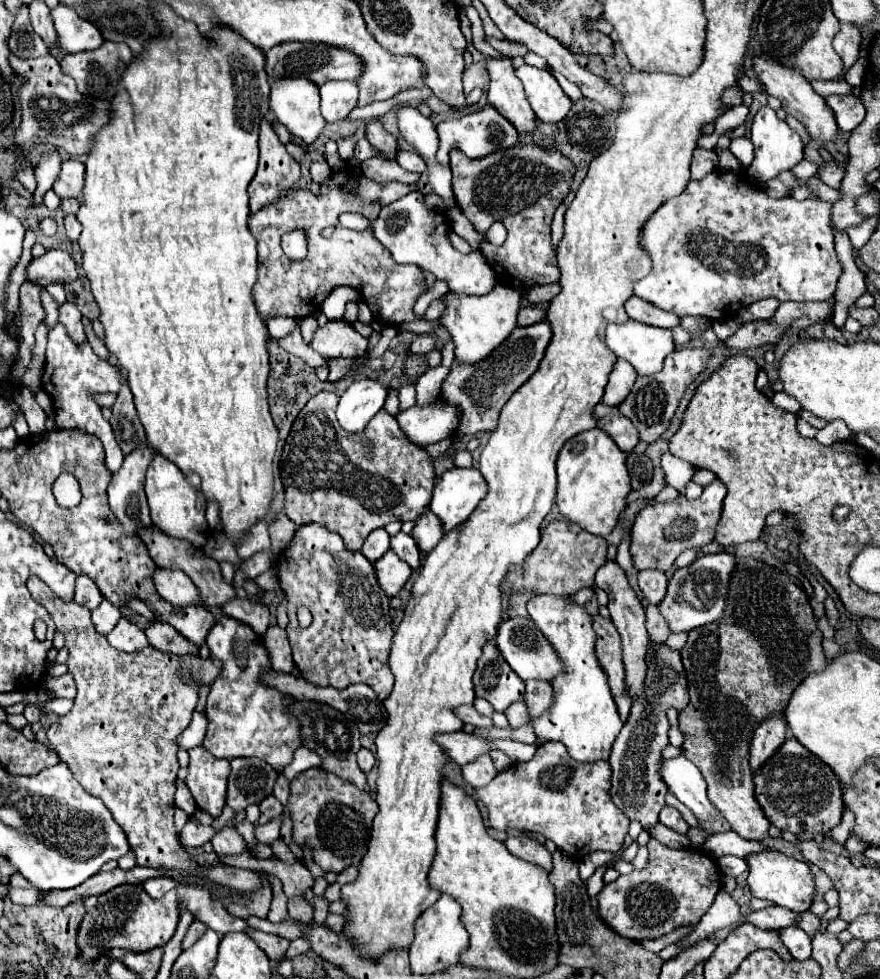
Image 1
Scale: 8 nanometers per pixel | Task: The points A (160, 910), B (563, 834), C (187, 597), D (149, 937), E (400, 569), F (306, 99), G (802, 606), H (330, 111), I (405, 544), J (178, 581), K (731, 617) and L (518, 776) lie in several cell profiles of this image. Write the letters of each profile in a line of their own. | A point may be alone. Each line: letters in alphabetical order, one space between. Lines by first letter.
A D
B L
C J
E
F
G K
H
I

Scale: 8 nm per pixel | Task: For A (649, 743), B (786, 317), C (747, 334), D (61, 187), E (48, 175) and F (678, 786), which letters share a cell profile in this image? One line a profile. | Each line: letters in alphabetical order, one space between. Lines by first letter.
A
B C
D
E
F

